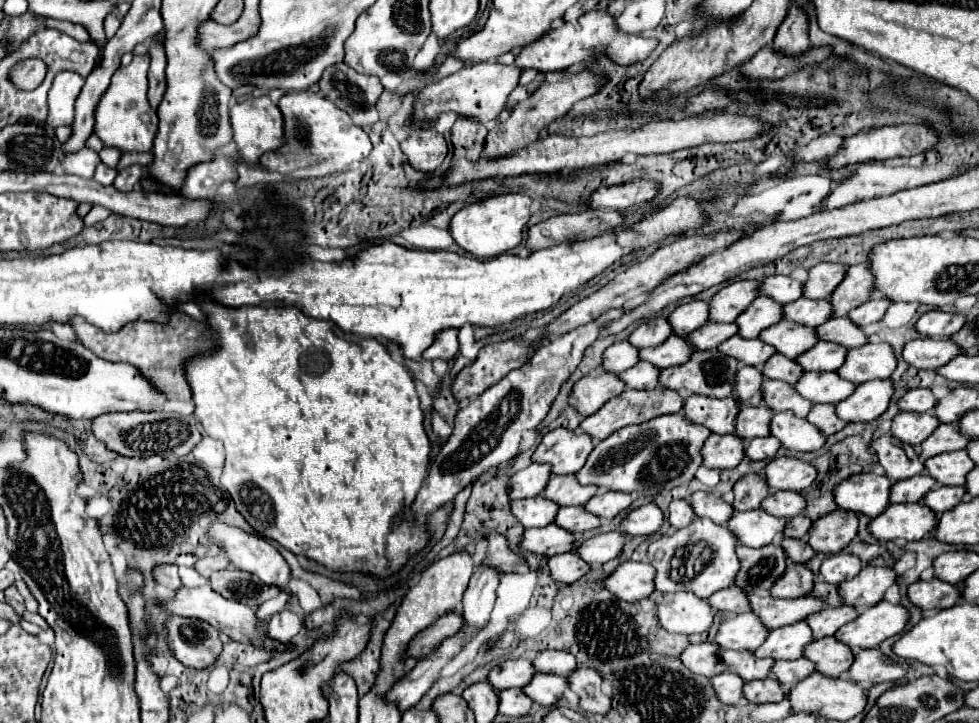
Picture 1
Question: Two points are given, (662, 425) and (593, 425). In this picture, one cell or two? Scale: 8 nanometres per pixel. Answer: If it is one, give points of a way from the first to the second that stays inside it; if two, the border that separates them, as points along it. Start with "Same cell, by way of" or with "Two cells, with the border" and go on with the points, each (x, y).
Two cells, with the border (595, 444), (602, 442), (611, 434), (617, 433), (617, 430), (625, 426), (644, 424), (653, 418), (657, 418), (657, 416), (683, 412)

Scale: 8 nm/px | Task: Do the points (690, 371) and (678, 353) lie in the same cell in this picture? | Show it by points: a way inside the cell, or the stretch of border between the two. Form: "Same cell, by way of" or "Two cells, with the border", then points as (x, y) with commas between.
Two cells, with the border (660, 371), (664, 370), (665, 368), (670, 368), (671, 366), (680, 366), (681, 364), (688, 362), (689, 358), (694, 354), (694, 351)

